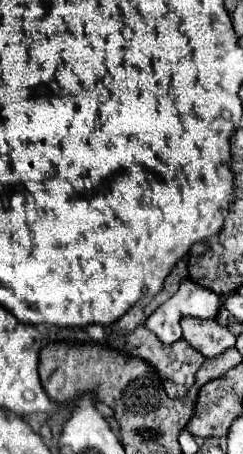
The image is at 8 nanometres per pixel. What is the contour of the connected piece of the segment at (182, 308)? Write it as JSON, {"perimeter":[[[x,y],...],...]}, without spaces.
{"perimeter":[[[183,280],[177,294],[161,304],[147,320],[145,328],[151,330],[163,344],[173,344],[181,338],[181,320],[185,316],[209,320],[217,318],[221,308],[221,298],[211,294],[211,290]]]}

